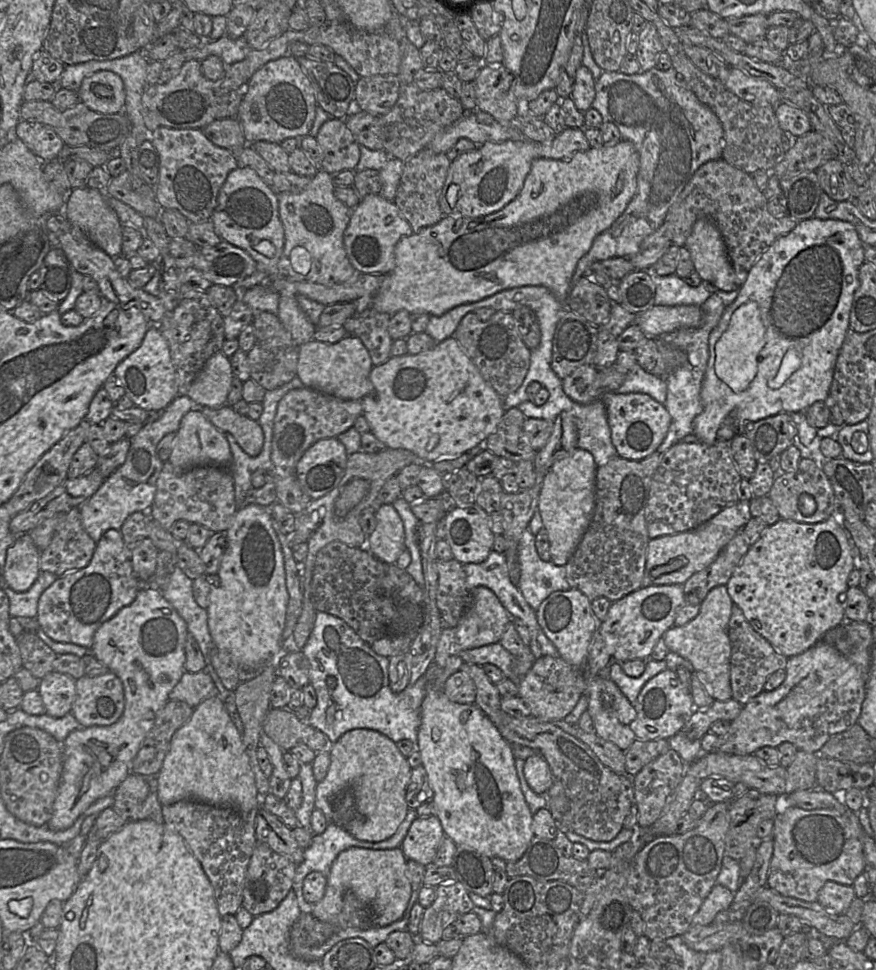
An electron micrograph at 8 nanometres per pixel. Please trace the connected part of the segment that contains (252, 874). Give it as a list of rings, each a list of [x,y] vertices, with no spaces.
[[[257,842],[246,873],[242,907],[253,916],[274,910],[292,889],[296,866],[288,857],[274,852],[264,843]]]

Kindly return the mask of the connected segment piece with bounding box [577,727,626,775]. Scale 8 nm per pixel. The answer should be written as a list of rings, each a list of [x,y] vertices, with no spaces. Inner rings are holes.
[[[578,727],[577,737],[588,745],[600,761],[618,775],[625,775],[625,752],[615,744],[599,737],[596,732],[588,733]]]

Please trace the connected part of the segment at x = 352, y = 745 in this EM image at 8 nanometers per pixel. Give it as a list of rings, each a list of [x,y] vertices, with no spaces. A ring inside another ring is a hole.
[[[353,729],[344,733],[330,746],[330,766],[326,777],[316,786],[315,808],[321,810],[329,822],[333,821],[334,804],[340,795],[351,790],[360,819],[351,822],[345,829],[356,839],[368,842],[381,842],[389,839],[404,821],[409,807],[406,790],[412,768],[397,748],[395,742],[384,734],[370,729]]]

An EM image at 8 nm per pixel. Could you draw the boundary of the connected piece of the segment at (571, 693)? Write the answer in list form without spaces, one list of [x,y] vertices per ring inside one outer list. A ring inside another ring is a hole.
[[[596,630],[588,649],[584,668],[577,668],[561,657],[542,656],[536,659],[527,674],[516,682],[518,696],[530,708],[531,716],[546,722],[563,720],[572,712],[585,692],[588,681],[605,668],[610,659],[609,648],[601,633]]]

